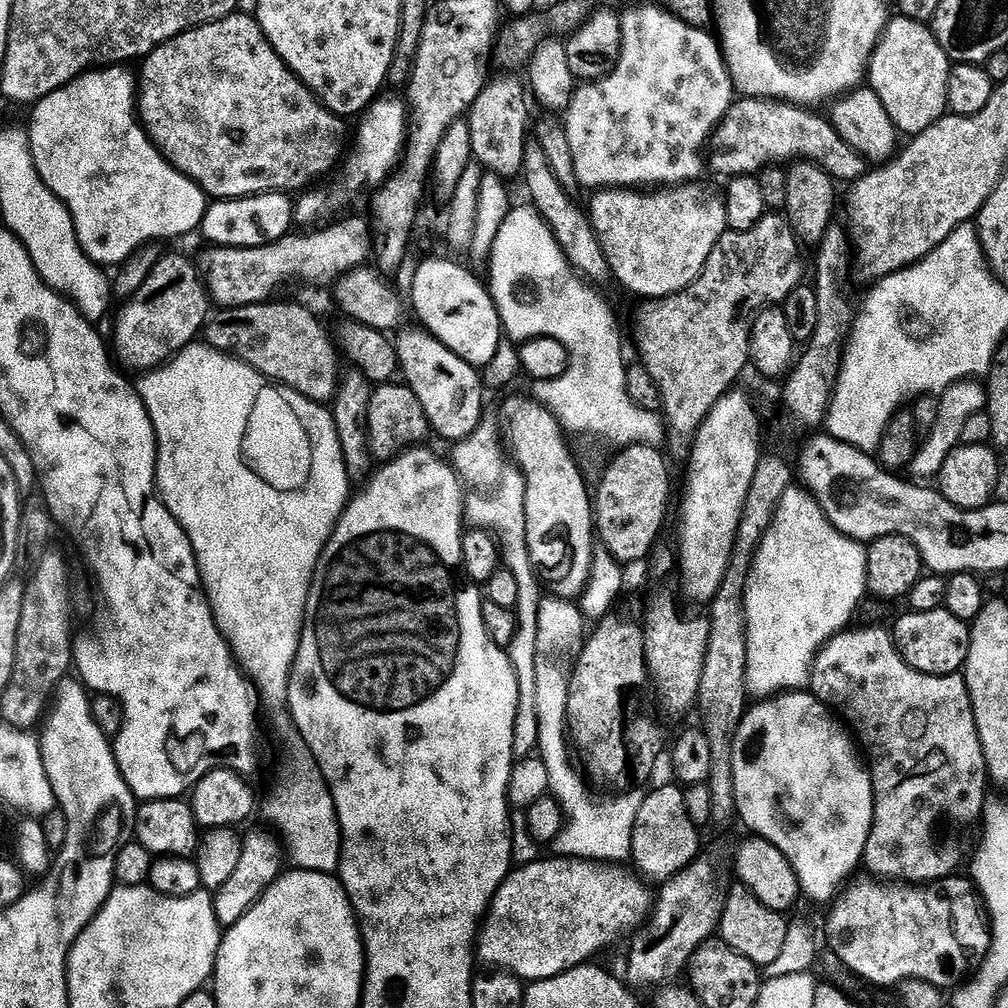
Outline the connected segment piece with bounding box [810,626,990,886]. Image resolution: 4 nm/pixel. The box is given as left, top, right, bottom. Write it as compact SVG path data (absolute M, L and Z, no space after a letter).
M856 627L839 632L824 643L812 664L810 691L846 722L872 774L874 820L866 842L863 867L868 867L873 877L899 878L917 886L945 880L961 871L964 831L968 824L981 819L990 787L968 687L963 675L931 676L912 668L900 655L893 633L887 627Z

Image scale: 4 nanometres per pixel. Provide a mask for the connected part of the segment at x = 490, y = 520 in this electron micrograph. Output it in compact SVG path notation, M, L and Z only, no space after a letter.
M477 430L473 436L455 445L456 475L464 485L464 515L467 523L476 530L487 530L500 539L503 567L509 568L518 582L518 602L514 609L520 624L514 642L506 649L518 678L520 701L514 722L513 757L531 757L537 751L539 742L538 706L535 695L536 665L542 656L538 644L538 612L542 597L542 584L532 565L530 550L526 542L526 506L524 505L524 474L510 462L507 455L500 456L502 440L487 436L484 430Z

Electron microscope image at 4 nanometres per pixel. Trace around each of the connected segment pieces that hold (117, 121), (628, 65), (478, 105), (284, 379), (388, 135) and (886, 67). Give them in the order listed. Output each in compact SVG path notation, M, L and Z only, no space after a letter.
M111 65L101 68L91 69L81 73L68 84L64 84L58 90L46 95L33 105L31 109L30 126L28 125L29 140L31 142L32 157L35 160L36 169L45 185L58 199L65 204L74 218L75 233L78 234L78 242L82 246L83 252L88 259L97 266L109 266L115 264L121 266L134 256L140 248L148 245L155 245L162 240L176 240L179 236L188 236L192 231L199 229L204 223L204 215L208 209L210 200L205 192L199 188L188 176L182 175L175 166L167 160L160 149L153 144L148 133L144 131L143 124L140 123L138 115L138 76L137 73L128 66Z
M644 4L641 8L628 8L622 12L620 29L622 30L620 54L616 58L614 67L599 80L581 83L575 89L568 109L562 116L566 138L570 142L570 155L574 158L574 174L577 182L584 190L587 188L592 188L591 190L605 188L656 190L661 186L679 186L699 181L703 177L700 175L706 172L706 145L712 138L712 131L720 125L722 118L730 110L734 99L732 76L724 61L724 52L720 48L719 39L703 27L692 27L667 7L655 8L652 4Z
M500 74L497 78L489 79L488 85L478 94L474 106L469 110L466 117L470 126L470 146L474 159L481 164L493 177L505 178L504 176L519 177L524 170L524 151L530 139L530 120L528 124L528 102L525 85L520 85L516 74Z
M265 302L217 311L202 329L203 343L210 345L211 348L217 348L220 352L227 352L237 360L244 360L254 370L258 370L261 376L294 389L307 400L315 400L322 405L335 401L336 389L340 387L342 367L340 368L341 357L338 355L333 337L332 340L328 337L323 322L310 309L303 308L300 304L276 303Z
M377 98L373 100L363 115L359 117L358 123L360 125L356 128L356 141L353 144L351 141L350 151L343 161L342 169L344 168L344 173L340 176L340 184L333 186L332 193L329 196L324 192L312 192L316 190L308 190L299 197L301 200L297 199L295 201L294 220L297 225L319 225L321 223L319 220L328 212L328 204L332 208L340 208L347 202L348 196L362 191L363 188L375 190L380 185L385 184L388 181L388 177L395 173L404 155L410 117L403 99L384 99Z
M897 15L889 19L868 60L867 87L882 102L897 133L911 138L934 126L948 112L950 61L927 23Z

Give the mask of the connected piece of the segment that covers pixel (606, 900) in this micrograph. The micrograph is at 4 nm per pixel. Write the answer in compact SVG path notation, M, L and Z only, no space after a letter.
M542 859L521 863L524 864L521 868L519 865L509 872L484 915L474 949L479 963L481 960L489 969L508 972L525 982L554 978L579 964L589 963L592 956L614 943L616 936L623 932L635 933L651 916L654 907L653 893L652 896L648 893L649 885L635 871L627 872L627 867L613 867L611 876L603 872L603 867L586 860Z

